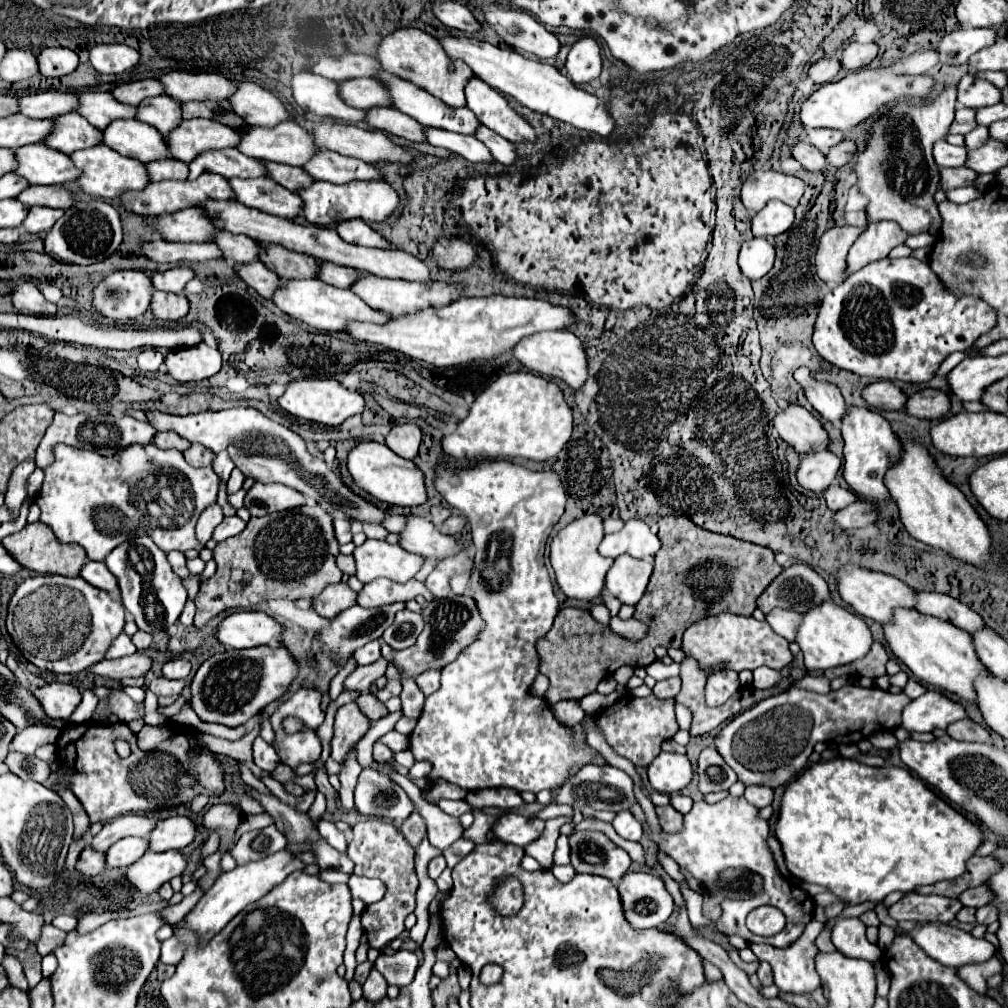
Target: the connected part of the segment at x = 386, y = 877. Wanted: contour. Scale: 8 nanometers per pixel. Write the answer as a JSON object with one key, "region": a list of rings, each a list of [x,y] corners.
{"region":[[[367,819],[353,827],[353,839],[349,841],[347,855],[355,863],[355,875],[377,877],[387,885],[385,897],[373,905],[369,905],[361,917],[363,929],[369,935],[369,945],[375,949],[383,949],[389,941],[393,941],[395,937],[399,937],[405,931],[403,921],[415,909],[415,893],[419,887],[415,867],[413,867],[415,851],[411,849],[411,845],[407,845],[407,839],[403,837],[403,833],[399,833],[399,829],[395,825],[385,823],[385,821]]]}

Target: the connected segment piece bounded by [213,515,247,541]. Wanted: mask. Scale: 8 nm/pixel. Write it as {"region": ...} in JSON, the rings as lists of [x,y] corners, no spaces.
{"region":[[[233,515],[233,517],[225,517],[223,523],[215,529],[213,539],[217,539],[217,541],[225,541],[225,539],[229,539],[229,537],[241,533],[241,531],[245,529],[245,525],[247,525],[247,523],[245,523],[243,519],[239,519],[237,515]]]}

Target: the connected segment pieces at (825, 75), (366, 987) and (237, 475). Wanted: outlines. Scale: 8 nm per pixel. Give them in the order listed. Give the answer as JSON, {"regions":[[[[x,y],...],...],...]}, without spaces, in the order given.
{"regions":[[[[833,55],[831,59],[829,59],[829,57],[823,57],[821,61],[817,61],[817,63],[811,65],[809,77],[811,77],[817,85],[825,85],[825,83],[833,81],[833,79],[839,75],[841,69],[843,69],[843,67],[839,65],[839,57],[837,57],[837,55]]],[[[373,967],[367,981],[363,983],[363,997],[371,999],[371,1001],[381,1001],[387,995],[387,983],[383,979],[383,975]]],[[[233,469],[231,477],[229,477],[229,481],[227,481],[227,495],[233,495],[233,493],[237,493],[237,491],[241,489],[243,481],[245,481],[245,475],[243,475],[239,469]]]]}

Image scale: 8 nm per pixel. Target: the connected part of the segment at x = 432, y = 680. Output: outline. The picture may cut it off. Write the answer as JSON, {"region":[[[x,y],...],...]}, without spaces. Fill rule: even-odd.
{"region":[[[429,669],[429,671],[423,671],[415,681],[425,695],[431,695],[439,689],[439,679],[441,679],[441,671],[439,669]]]}

